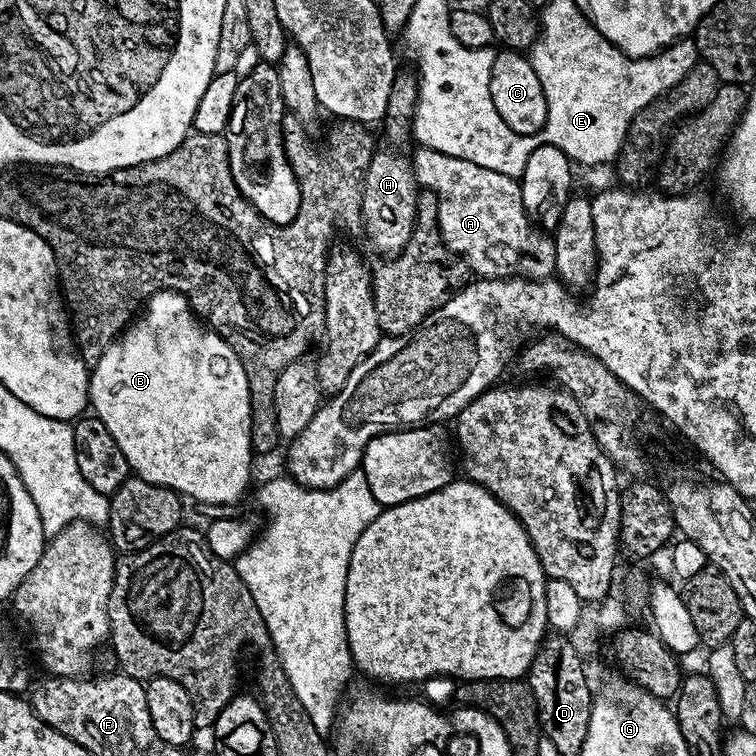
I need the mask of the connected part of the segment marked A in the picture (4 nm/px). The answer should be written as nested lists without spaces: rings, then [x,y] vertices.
[[[417,147],[415,151],[410,159],[417,185],[436,196],[440,239],[468,263],[477,277],[506,280],[516,273],[530,280],[546,280],[555,273],[553,237],[543,236],[530,219],[515,175],[507,176],[504,170],[486,170],[438,150]]]

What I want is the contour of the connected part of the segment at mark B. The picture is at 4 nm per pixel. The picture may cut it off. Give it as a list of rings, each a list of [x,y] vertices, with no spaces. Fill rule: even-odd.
[[[161,290],[148,297],[139,315],[112,341],[112,345],[105,350],[102,358],[98,358],[96,363],[91,365],[88,399],[91,411],[102,422],[102,426],[110,430],[114,442],[118,442],[118,450],[126,454],[128,467],[135,475],[146,482],[154,482],[158,486],[168,488],[171,492],[178,492],[181,497],[188,499],[189,496],[192,500],[201,500],[204,504],[232,504],[235,500],[243,498],[244,491],[252,480],[252,456],[254,457],[250,382],[246,378],[246,370],[238,354],[234,354],[234,350],[219,334],[202,323],[200,317],[188,305],[187,296],[180,292]]]

